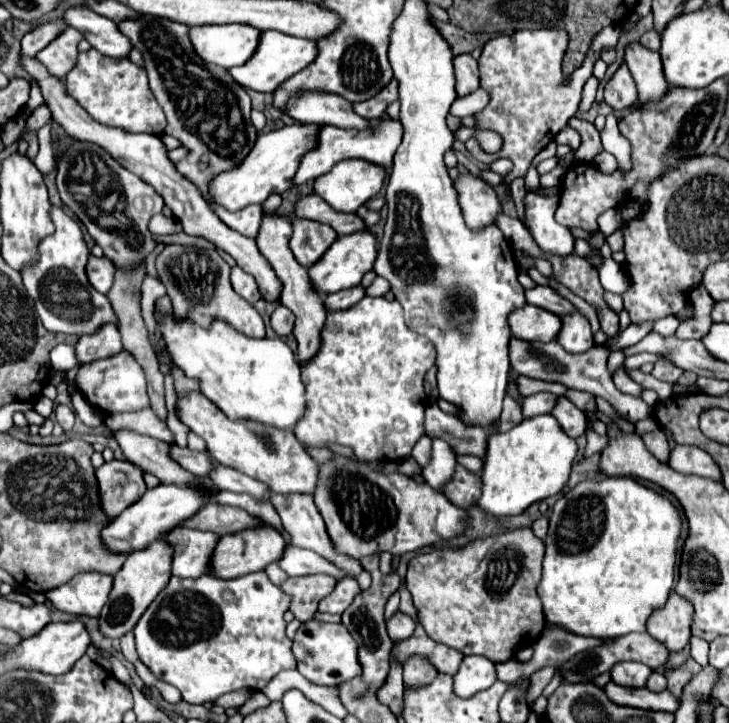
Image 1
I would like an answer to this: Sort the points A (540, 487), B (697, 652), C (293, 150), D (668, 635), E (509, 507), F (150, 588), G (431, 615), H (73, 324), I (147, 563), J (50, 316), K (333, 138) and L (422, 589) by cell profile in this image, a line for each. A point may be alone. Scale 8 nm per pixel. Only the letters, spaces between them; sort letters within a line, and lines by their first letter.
A E
B
C
D
F I
G L
H J
K

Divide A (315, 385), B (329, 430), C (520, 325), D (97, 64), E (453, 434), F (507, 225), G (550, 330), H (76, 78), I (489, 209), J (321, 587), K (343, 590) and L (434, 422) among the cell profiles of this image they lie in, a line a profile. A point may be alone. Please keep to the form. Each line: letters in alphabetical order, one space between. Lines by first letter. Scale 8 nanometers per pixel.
A B
C G
D H
E L
F
I
J
K

